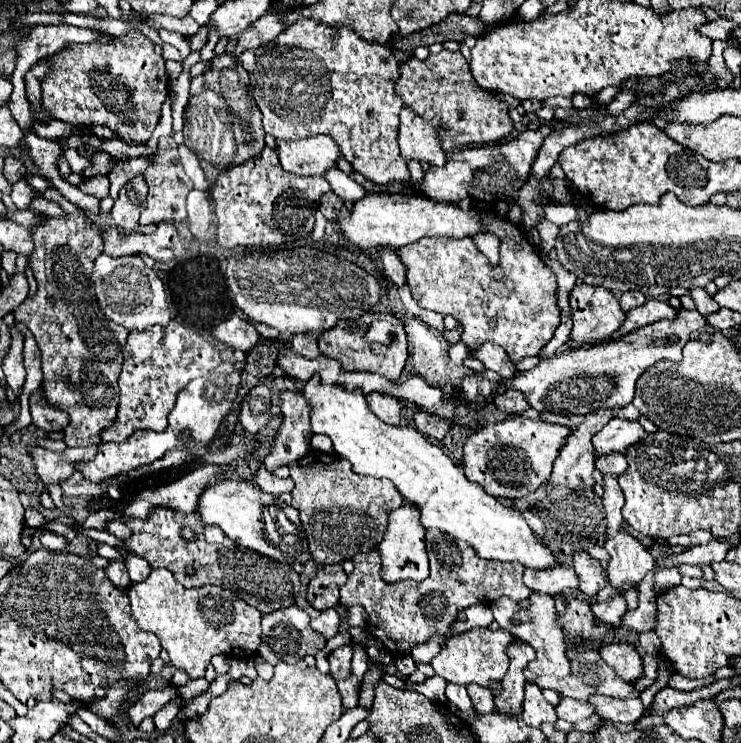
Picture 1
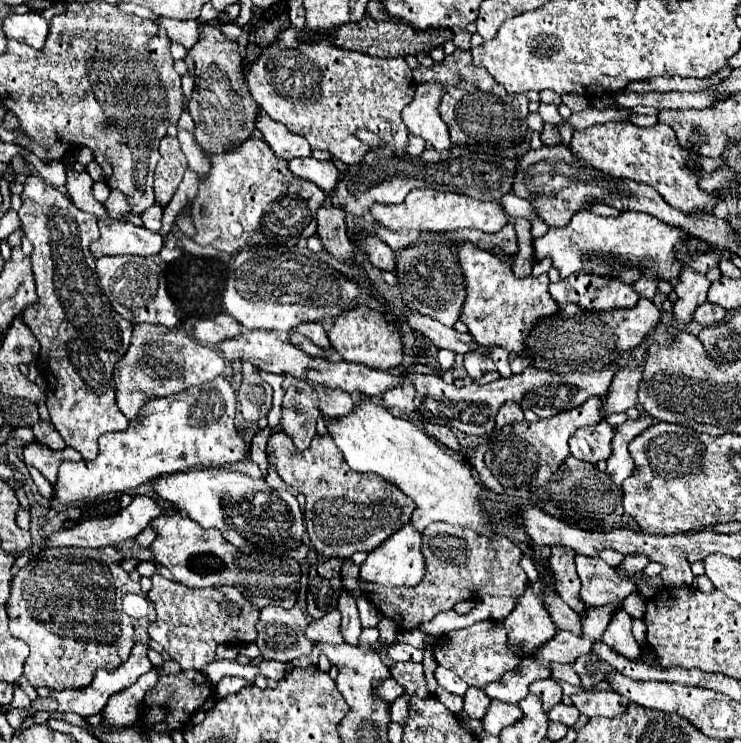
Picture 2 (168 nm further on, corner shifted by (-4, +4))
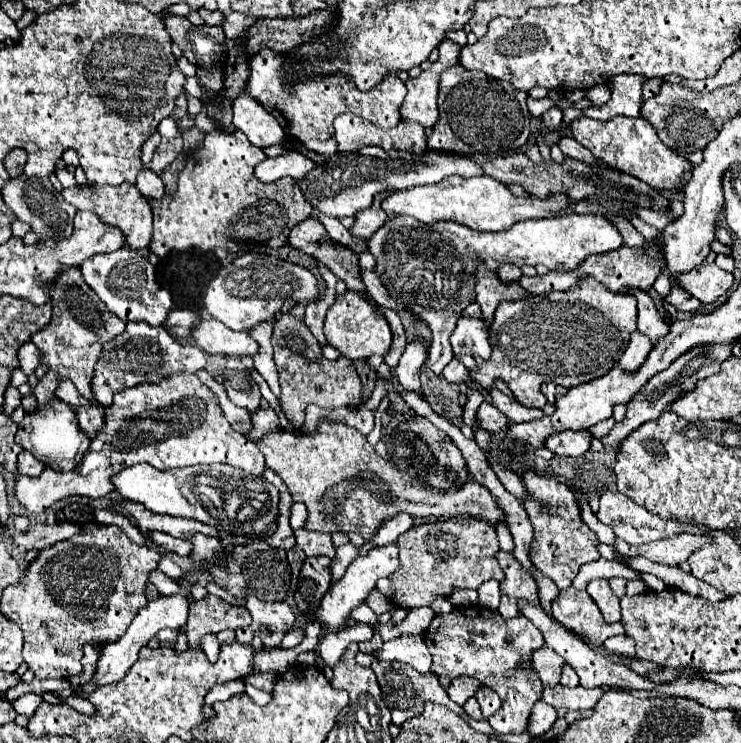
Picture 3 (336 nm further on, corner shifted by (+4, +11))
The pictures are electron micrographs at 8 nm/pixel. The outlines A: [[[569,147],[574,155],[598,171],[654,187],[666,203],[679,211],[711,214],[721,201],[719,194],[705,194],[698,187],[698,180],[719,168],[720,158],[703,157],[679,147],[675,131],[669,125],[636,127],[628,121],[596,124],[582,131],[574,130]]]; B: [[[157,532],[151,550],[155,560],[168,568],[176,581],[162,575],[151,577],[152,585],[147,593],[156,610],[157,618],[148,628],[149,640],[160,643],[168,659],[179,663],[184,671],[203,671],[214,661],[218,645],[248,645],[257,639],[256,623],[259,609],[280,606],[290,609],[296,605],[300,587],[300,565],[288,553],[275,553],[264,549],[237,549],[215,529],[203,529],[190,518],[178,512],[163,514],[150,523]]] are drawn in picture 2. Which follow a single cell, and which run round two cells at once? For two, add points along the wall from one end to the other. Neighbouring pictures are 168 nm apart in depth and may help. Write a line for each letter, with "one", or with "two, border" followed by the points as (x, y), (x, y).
A: one
B: two, border (175, 581), (191, 587), (226, 585), (237, 588), (258, 609)

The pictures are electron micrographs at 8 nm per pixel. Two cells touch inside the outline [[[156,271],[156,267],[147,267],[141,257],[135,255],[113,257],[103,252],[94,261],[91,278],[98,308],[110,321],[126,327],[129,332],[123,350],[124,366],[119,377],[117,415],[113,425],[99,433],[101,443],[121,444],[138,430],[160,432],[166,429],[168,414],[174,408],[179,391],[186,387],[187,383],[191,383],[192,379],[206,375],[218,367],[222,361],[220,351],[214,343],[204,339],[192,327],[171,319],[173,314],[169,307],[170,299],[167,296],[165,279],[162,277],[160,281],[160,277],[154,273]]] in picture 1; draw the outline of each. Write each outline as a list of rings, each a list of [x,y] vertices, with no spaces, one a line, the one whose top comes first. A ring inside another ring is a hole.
[[[102,253],[96,257],[93,266],[92,281],[95,291],[95,299],[102,314],[110,321],[117,325],[122,325],[128,329],[128,332],[148,331],[154,325],[167,325],[172,320],[170,299],[166,292],[165,279],[160,281],[160,277],[156,275],[157,269],[149,268],[144,264],[141,257],[135,255],[127,255],[122,257],[113,257],[106,253]]]
[[[170,320],[167,325],[154,325],[148,331],[129,332],[126,346],[123,350],[124,366],[119,377],[119,404],[117,415],[112,426],[99,433],[101,443],[121,444],[138,430],[160,432],[168,426],[168,414],[174,408],[179,391],[191,383],[192,379],[206,375],[218,367],[220,351],[214,343],[204,339],[192,327],[181,325]]]

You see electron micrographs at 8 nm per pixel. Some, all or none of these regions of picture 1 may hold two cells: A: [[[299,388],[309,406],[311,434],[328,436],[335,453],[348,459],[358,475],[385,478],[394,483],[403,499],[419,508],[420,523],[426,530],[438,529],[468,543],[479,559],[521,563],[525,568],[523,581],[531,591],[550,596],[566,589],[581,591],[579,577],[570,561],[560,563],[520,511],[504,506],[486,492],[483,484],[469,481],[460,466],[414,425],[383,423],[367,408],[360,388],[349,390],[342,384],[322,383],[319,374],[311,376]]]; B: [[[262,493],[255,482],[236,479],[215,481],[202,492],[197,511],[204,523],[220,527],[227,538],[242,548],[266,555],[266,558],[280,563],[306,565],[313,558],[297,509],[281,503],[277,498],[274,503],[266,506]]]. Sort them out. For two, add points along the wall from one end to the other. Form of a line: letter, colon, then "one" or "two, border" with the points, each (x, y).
A: two, border (559, 564), (549, 569), (525, 568)
B: one

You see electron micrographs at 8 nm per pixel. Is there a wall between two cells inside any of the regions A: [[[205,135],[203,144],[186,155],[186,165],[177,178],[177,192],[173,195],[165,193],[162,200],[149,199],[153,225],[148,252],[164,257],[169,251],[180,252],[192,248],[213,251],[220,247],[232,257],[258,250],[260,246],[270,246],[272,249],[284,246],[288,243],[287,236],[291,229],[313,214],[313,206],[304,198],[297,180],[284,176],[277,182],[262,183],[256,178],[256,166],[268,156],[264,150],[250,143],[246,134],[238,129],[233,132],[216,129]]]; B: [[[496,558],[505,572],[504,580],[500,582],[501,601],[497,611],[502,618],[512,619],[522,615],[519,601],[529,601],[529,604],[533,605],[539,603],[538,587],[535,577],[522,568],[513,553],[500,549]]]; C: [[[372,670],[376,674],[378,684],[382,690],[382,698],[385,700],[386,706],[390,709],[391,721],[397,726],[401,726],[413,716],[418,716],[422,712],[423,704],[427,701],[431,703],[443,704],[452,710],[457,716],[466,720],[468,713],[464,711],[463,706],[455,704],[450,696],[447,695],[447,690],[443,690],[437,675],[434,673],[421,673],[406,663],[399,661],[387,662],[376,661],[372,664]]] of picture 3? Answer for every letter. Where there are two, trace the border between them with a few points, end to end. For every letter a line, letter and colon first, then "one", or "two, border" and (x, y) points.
A: one
B: one
C: one

